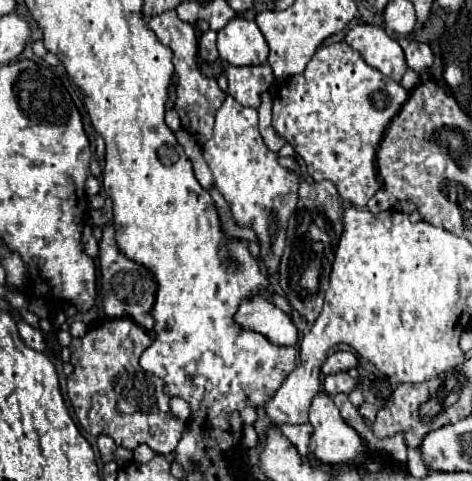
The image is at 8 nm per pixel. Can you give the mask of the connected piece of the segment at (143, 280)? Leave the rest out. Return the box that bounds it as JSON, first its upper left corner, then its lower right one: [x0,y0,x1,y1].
[99,225,157,331]

